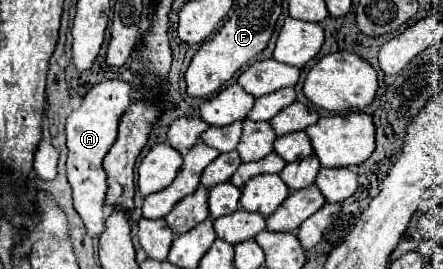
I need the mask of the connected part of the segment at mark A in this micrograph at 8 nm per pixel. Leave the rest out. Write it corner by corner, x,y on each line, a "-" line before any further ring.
110,79
94,85
82,105
68,115
66,121
66,147
68,147
68,183
74,193
74,207
82,217
90,235
104,231
104,197
106,197
106,171
102,167
104,155
116,141
118,123
130,105
132,85
122,79

